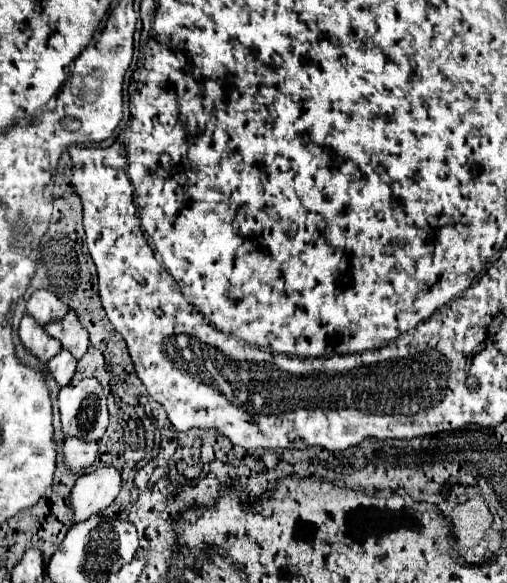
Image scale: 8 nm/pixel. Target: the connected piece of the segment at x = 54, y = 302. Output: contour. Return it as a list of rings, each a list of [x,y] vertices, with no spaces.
[[[38,290],[30,296],[28,304],[26,304],[26,312],[40,324],[46,326],[50,322],[62,320],[68,312],[68,308],[62,304],[62,300],[58,300],[52,292],[48,290]]]

